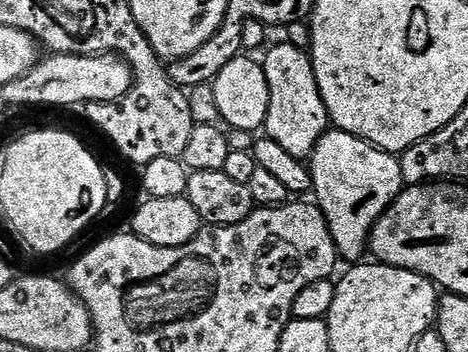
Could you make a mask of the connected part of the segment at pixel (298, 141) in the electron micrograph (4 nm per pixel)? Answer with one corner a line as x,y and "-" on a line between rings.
279,42
273,46
261,58
269,88
265,134
277,140
277,144
281,144
281,148
293,156
307,160
317,148
321,136
329,129
325,100
321,100
321,92
317,88
317,76
313,72
310,53
291,42

